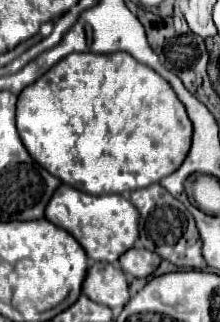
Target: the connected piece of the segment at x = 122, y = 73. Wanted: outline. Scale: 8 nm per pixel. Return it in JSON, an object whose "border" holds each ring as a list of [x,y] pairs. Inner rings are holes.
{"border":[[[81,52],[81,54],[65,56],[59,64],[55,64],[55,68],[45,72],[35,84],[29,84],[27,88],[23,88],[23,92],[19,94],[19,100],[17,100],[17,130],[19,130],[19,136],[21,136],[27,152],[31,154],[31,158],[35,162],[39,162],[49,174],[57,176],[65,184],[79,188],[81,192],[101,196],[101,194],[125,194],[125,192],[133,192],[133,190],[139,190],[139,188],[147,188],[147,186],[159,182],[161,178],[169,176],[171,172],[175,172],[179,168],[179,164],[183,164],[183,160],[187,158],[187,152],[191,148],[193,124],[191,124],[183,104],[179,104],[179,98],[173,92],[173,88],[169,86],[169,82],[163,80],[149,66],[143,66],[141,62],[137,62],[127,52],[113,52],[113,54]]]}

